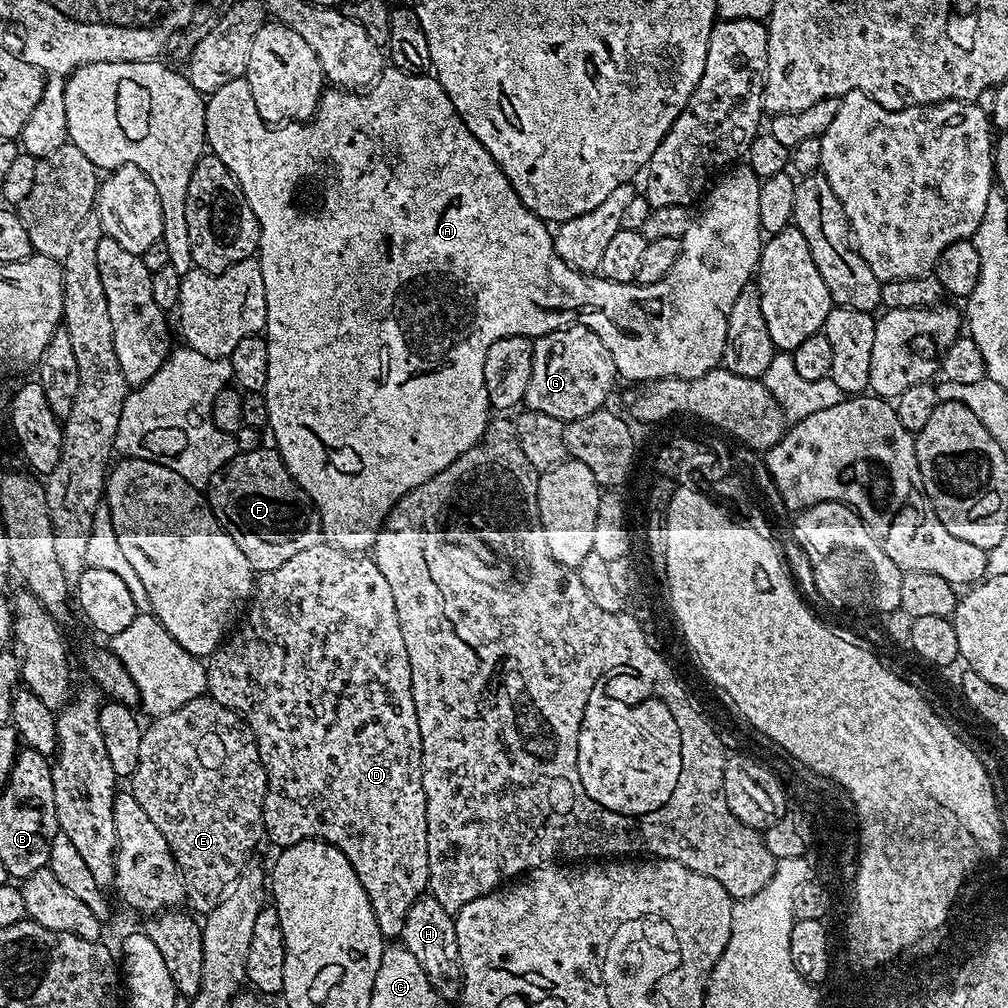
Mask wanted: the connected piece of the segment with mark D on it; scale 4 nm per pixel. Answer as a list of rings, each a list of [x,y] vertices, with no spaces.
[[[321,542],[314,546],[306,546],[306,550],[301,550],[298,554],[294,554],[294,558],[289,558],[286,562],[282,562],[282,566],[278,566],[278,570],[270,570],[269,572],[259,573],[255,577],[250,603],[247,605],[246,611],[243,613],[244,625],[240,628],[240,633],[229,635],[220,647],[212,651],[212,655],[207,657],[207,695],[212,697],[214,702],[218,702],[222,706],[226,706],[230,711],[238,713],[240,719],[248,725],[249,732],[252,733],[256,749],[260,755],[262,766],[266,770],[266,778],[268,779],[268,789],[264,795],[264,827],[262,829],[266,840],[272,844],[277,844],[277,849],[283,850],[294,846],[298,842],[306,839],[324,840],[327,844],[333,844],[338,850],[342,850],[342,854],[346,856],[350,862],[350,866],[354,868],[354,874],[358,874],[358,882],[362,882],[362,890],[366,890],[370,906],[374,910],[374,918],[380,927],[380,933],[385,938],[399,938],[402,934],[402,926],[406,922],[406,914],[410,910],[413,902],[420,899],[421,896],[428,892],[428,875],[430,874],[430,866],[428,865],[428,827],[426,826],[426,794],[422,786],[422,742],[418,734],[418,714],[414,710],[414,698],[412,697],[412,687],[410,686],[410,658],[406,658],[406,642],[402,642],[402,626],[398,626],[398,610],[394,610],[394,594],[390,590],[386,578],[382,575],[382,570],[378,570],[375,560],[368,554],[357,554],[347,552],[341,548],[335,548],[333,544]]]

